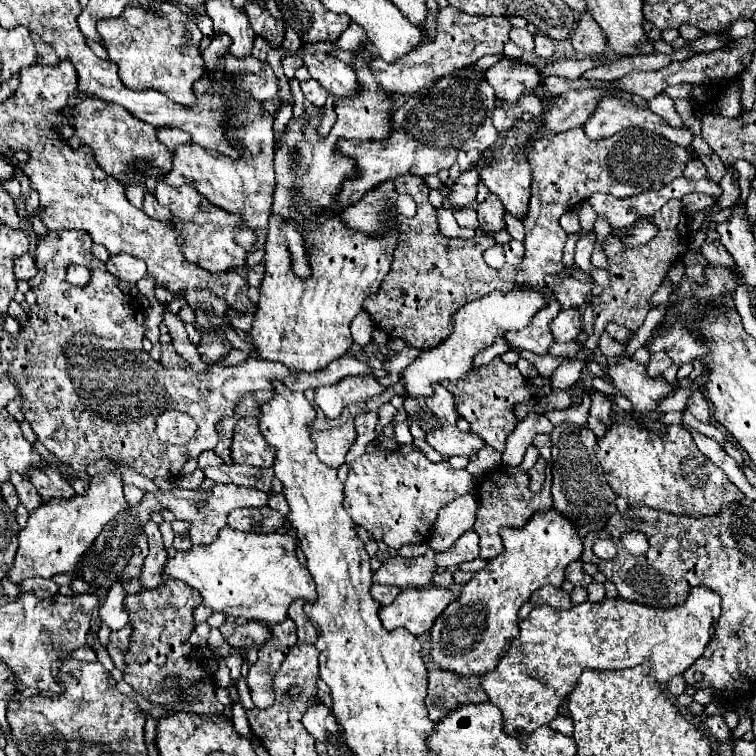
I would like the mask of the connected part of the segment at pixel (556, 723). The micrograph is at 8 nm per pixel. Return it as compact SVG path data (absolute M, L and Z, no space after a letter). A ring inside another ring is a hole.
M556 716L548 726L564 736L572 736L572 720L568 716Z

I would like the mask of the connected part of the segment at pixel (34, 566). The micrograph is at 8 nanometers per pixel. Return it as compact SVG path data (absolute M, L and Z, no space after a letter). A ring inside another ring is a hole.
M108 468L108 470L102 470L100 474L92 476L90 482L88 482L88 490L86 494L76 494L72 498L52 498L48 504L42 504L36 512L30 514L28 518L28 524L24 530L20 530L20 536L18 536L18 552L16 552L16 560L14 560L14 566L12 566L12 572L8 572L8 578L12 582L22 582L24 578L34 578L34 576L40 576L40 578L52 578L56 574L70 574L72 568L76 566L76 560L90 548L90 544L94 542L94 538L102 532L102 528L122 510L128 508L128 502L124 498L124 482L122 482L122 476L118 470L114 468Z

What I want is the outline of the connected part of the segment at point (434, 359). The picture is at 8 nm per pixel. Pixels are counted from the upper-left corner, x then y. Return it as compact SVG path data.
M514 288L508 294L492 292L492 296L484 296L480 300L474 300L472 304L466 304L456 312L454 316L454 332L448 336L440 346L422 352L402 374L406 382L406 394L408 396L432 396L432 384L442 380L460 380L460 376L468 374L472 370L474 356L490 346L500 332L506 332L508 328L520 330L528 326L528 320L536 314L536 308L544 306L544 296L540 292L528 292L528 288Z

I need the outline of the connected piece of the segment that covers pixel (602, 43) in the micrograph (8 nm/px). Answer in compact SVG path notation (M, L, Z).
M590 12L582 14L580 24L578 24L576 32L572 34L572 46L578 54L590 56L590 58L600 58L606 52L610 54L606 36Z

